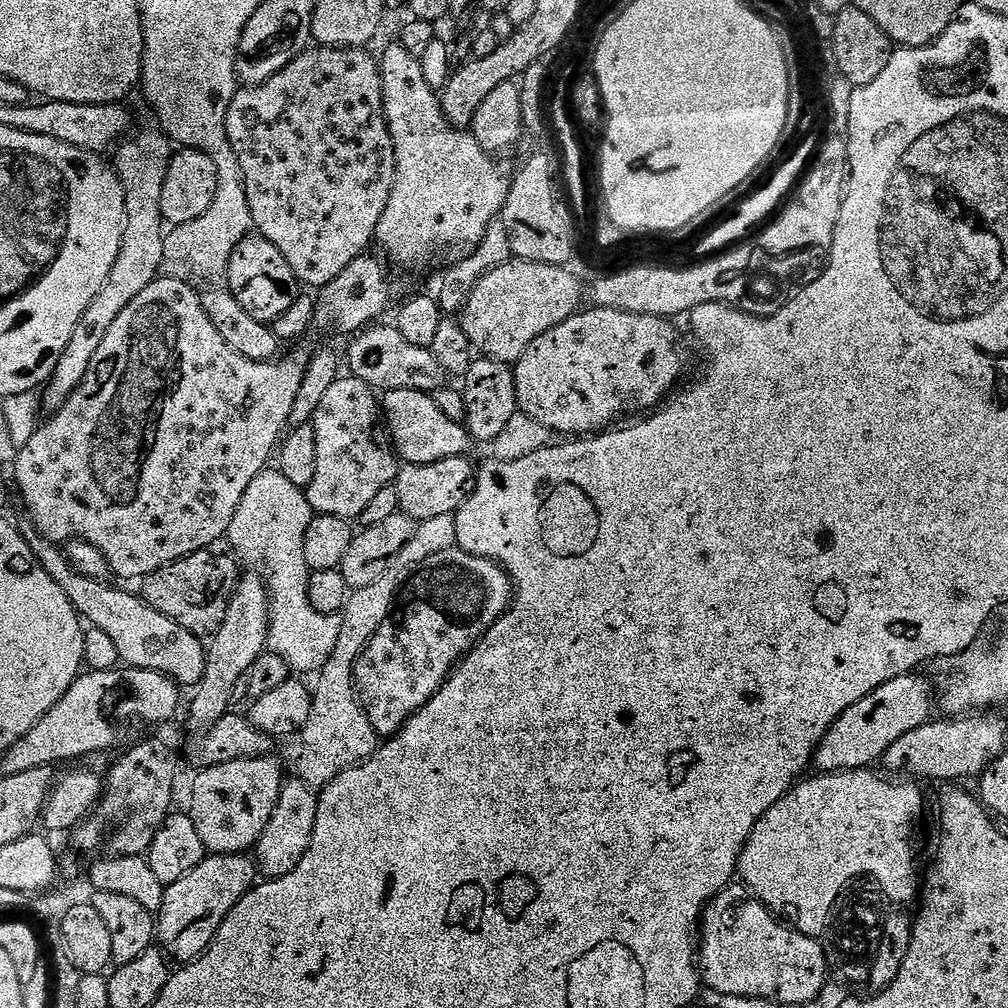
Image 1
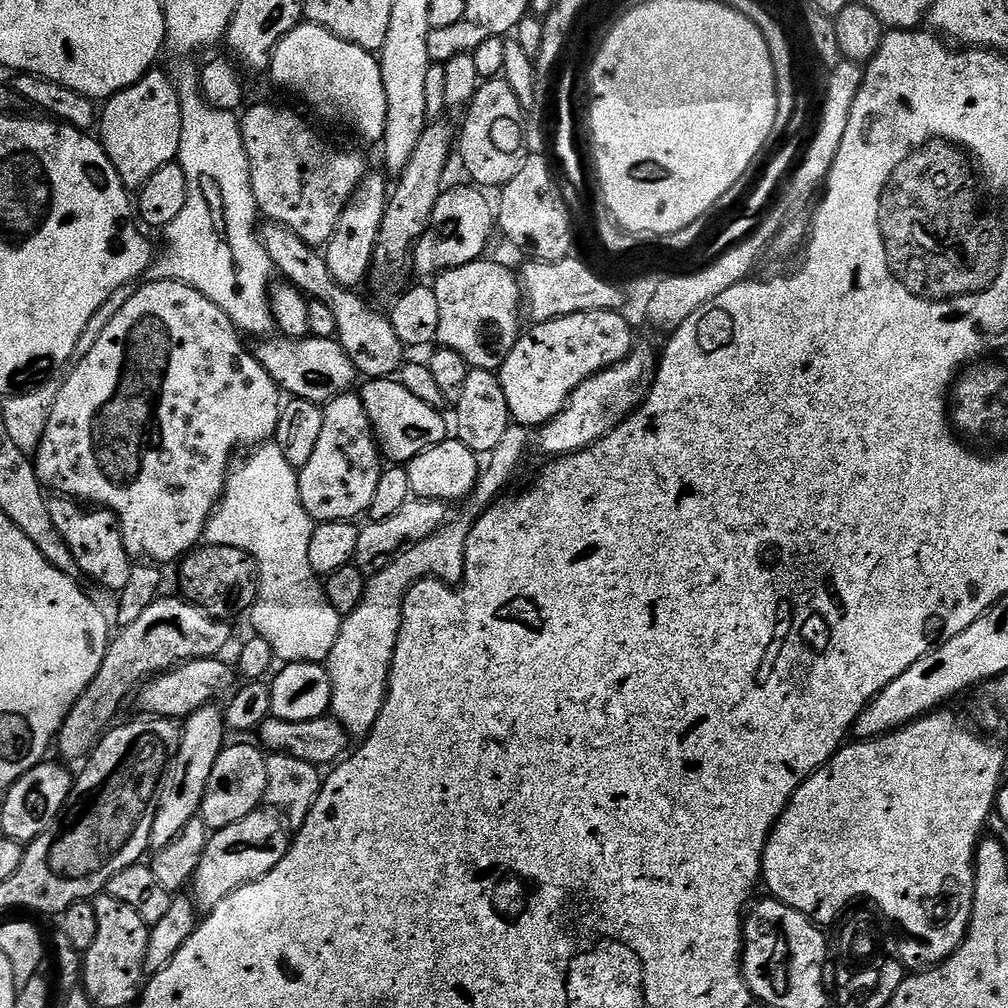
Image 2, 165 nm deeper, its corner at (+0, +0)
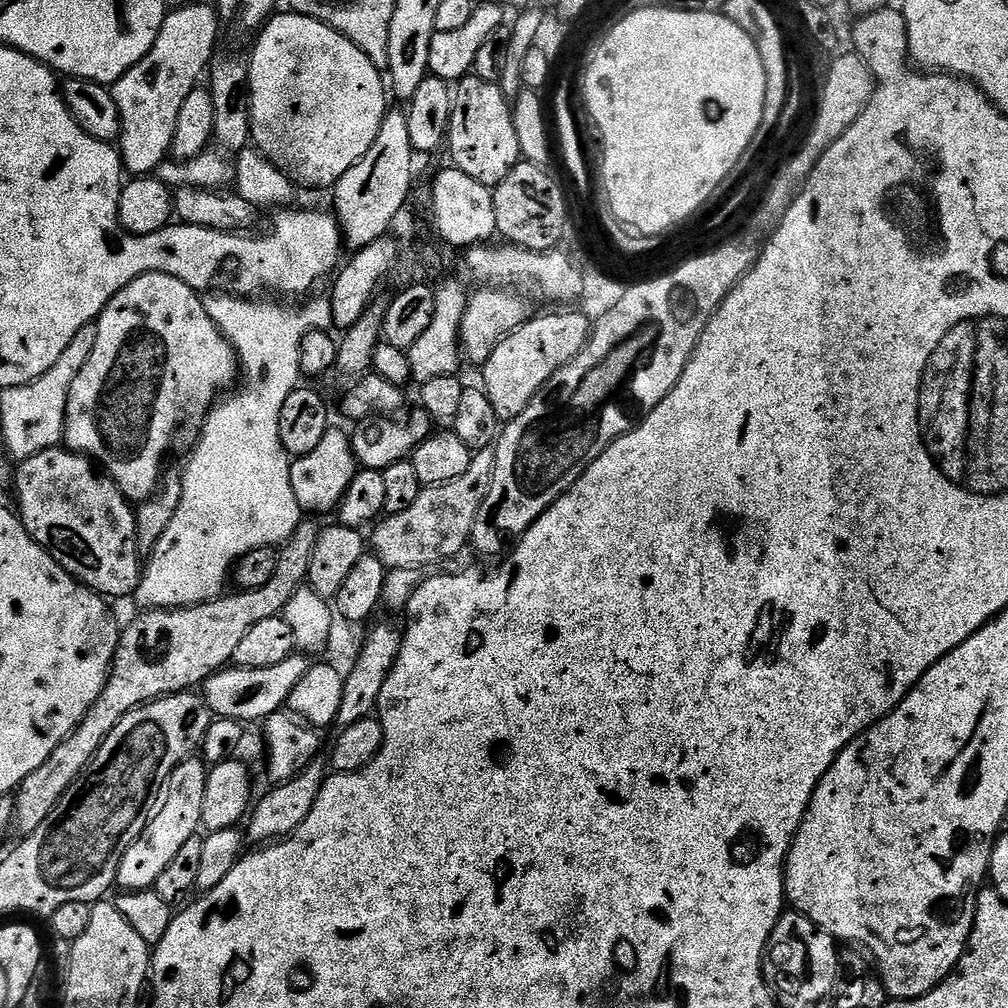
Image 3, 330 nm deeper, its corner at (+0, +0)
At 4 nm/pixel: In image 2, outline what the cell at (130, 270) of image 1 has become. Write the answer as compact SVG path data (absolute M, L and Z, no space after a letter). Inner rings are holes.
M159 70L146 73L138 83L122 90L117 96L109 96L98 116L98 139L104 145L104 153L118 170L118 178L122 178L129 190L139 190L147 180L154 178L154 174L158 174L162 166L173 163L180 155L181 138L180 93L174 80Z

